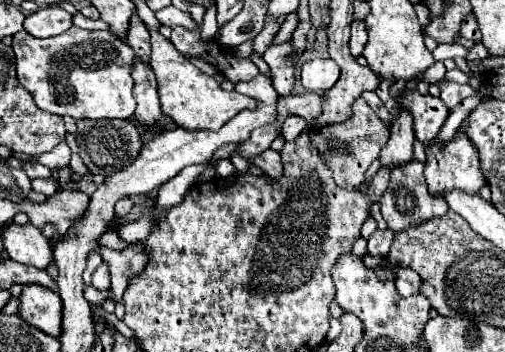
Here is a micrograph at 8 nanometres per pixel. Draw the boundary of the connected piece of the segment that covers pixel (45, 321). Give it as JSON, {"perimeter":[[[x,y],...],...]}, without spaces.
{"perimeter":[[[26,284],[20,296],[20,312],[28,324],[40,328],[50,336],[62,332],[62,300],[60,296],[40,284]]]}

